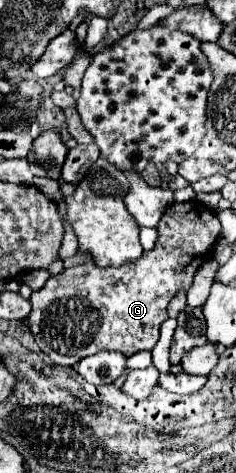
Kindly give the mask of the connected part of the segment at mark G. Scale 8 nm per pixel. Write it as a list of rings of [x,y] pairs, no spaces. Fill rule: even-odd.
[[[198,200],[174,202],[174,204],[164,212],[164,216],[162,216],[162,220],[158,222],[156,230],[158,230],[158,240],[156,240],[154,248],[148,250],[148,252],[142,252],[142,256],[140,256],[138,260],[134,260],[134,264],[122,264],[122,268],[96,268],[96,266],[90,264],[90,262],[78,264],[78,266],[74,266],[74,268],[64,268],[58,276],[50,276],[42,290],[32,292],[32,298],[30,298],[30,302],[32,302],[32,312],[30,312],[30,316],[28,316],[28,326],[30,326],[32,334],[34,334],[34,338],[36,338],[38,346],[40,346],[40,350],[42,350],[44,354],[48,354],[50,360],[52,360],[54,364],[60,364],[60,366],[74,366],[74,364],[80,362],[84,356],[90,356],[90,354],[96,354],[96,352],[102,352],[102,350],[118,350],[118,352],[122,352],[122,354],[126,354],[126,356],[132,356],[132,354],[136,354],[136,352],[140,352],[140,350],[152,350],[152,348],[156,346],[158,336],[160,336],[160,324],[168,318],[166,306],[170,304],[170,300],[172,300],[180,290],[184,290],[184,292],[190,290],[196,270],[202,266],[202,262],[206,262],[206,260],[210,258],[210,254],[212,254],[212,250],[214,250],[214,246],[216,246],[216,240],[218,240],[218,234],[220,234],[220,220],[218,220],[218,216],[214,214],[214,210],[210,212],[210,210],[208,210],[202,202],[198,202]]]

